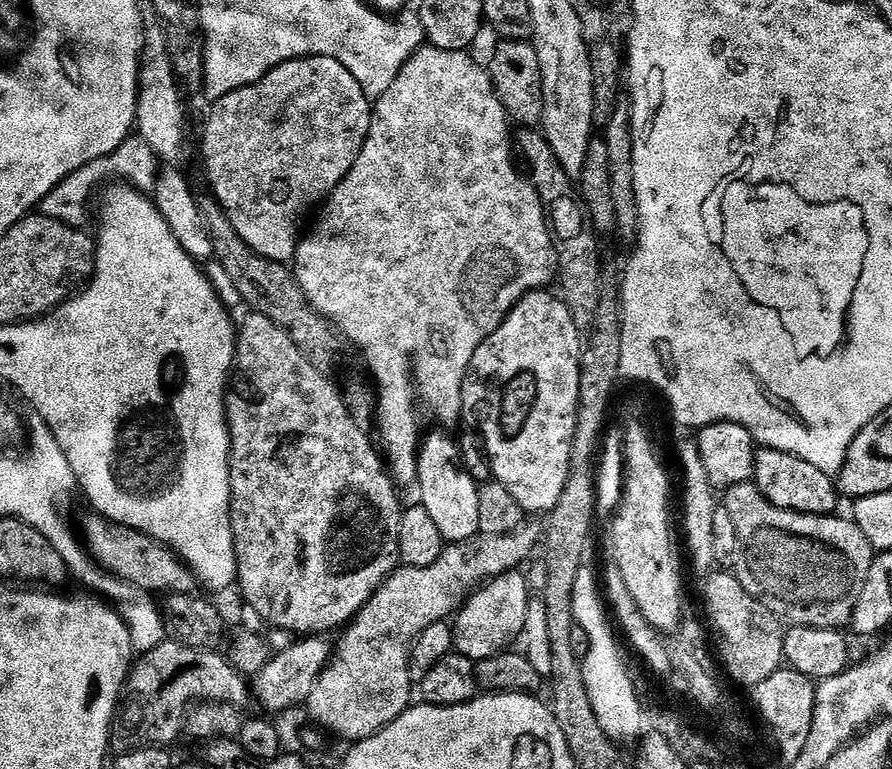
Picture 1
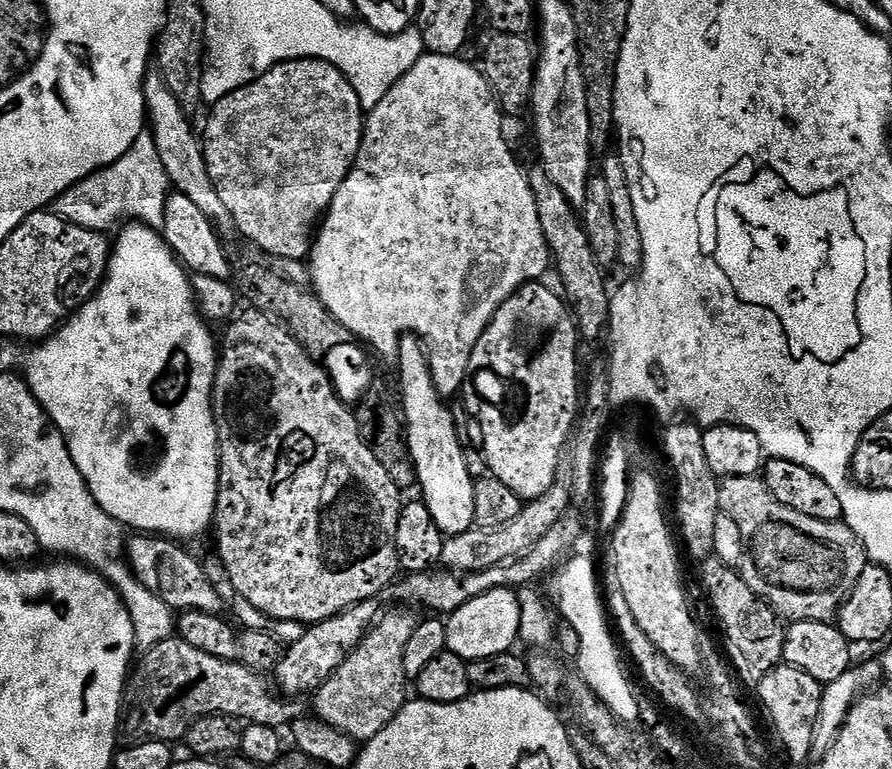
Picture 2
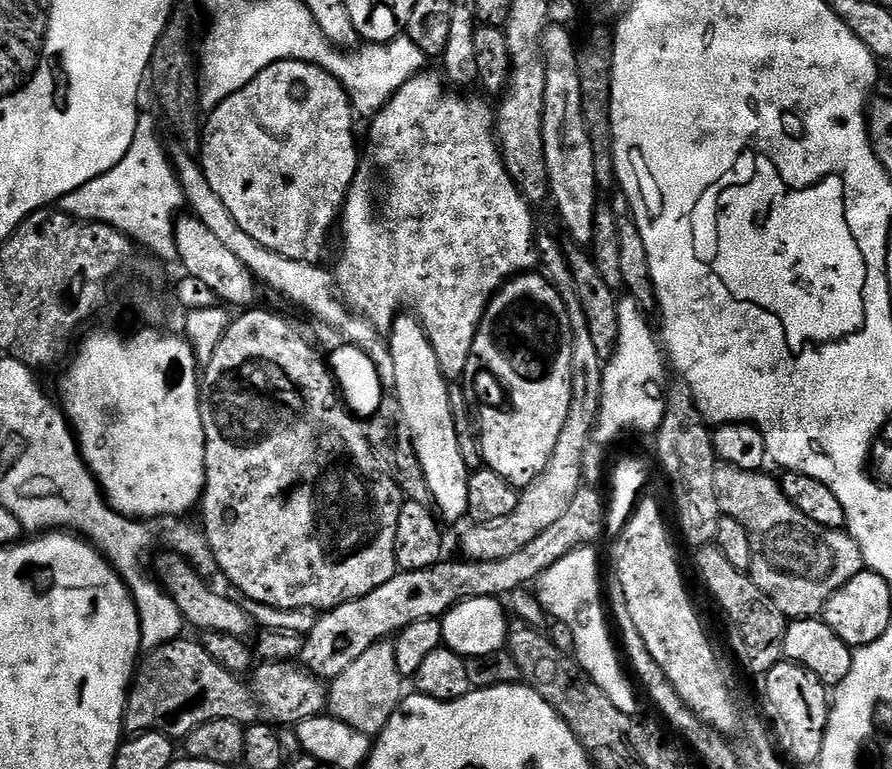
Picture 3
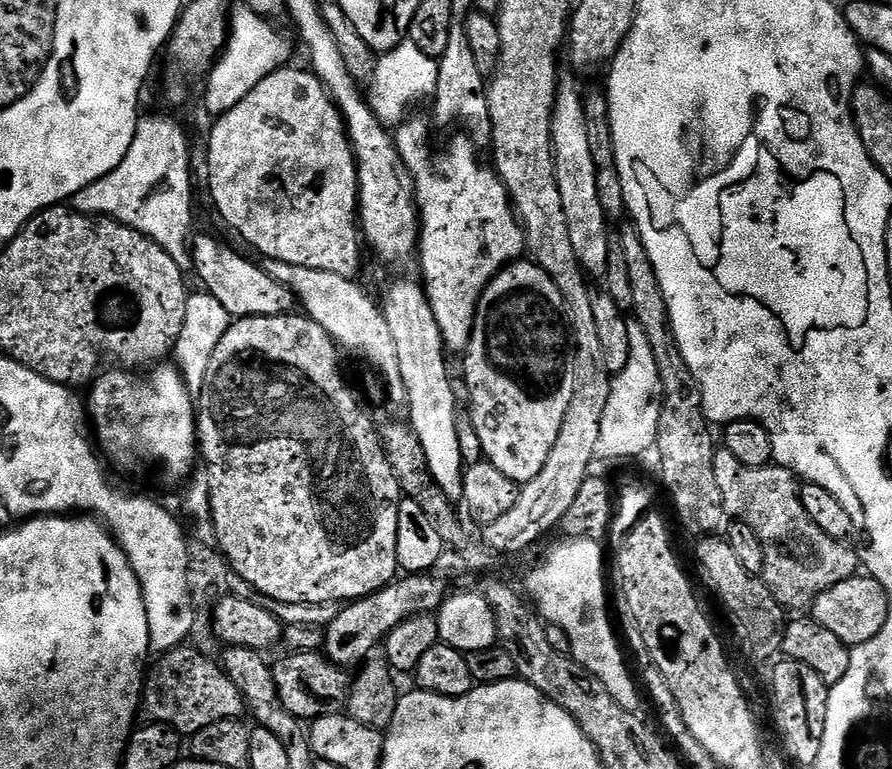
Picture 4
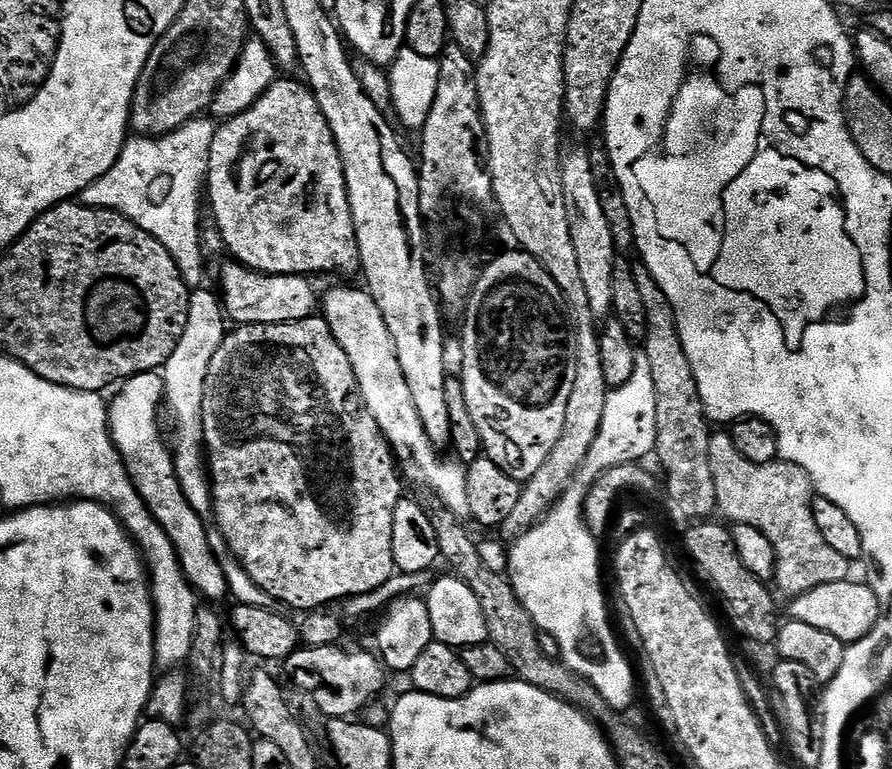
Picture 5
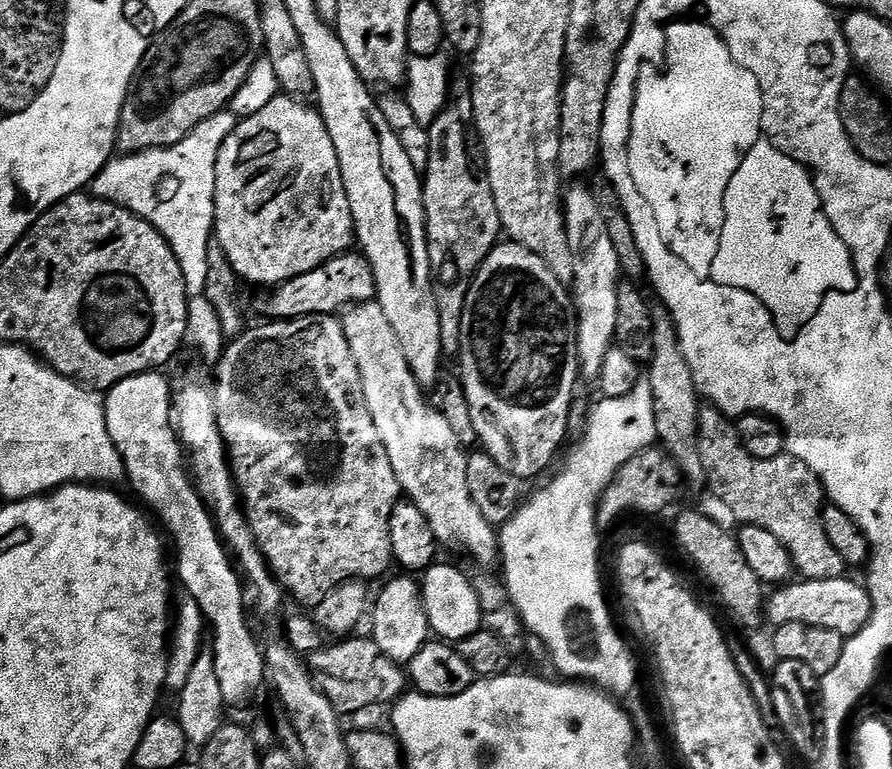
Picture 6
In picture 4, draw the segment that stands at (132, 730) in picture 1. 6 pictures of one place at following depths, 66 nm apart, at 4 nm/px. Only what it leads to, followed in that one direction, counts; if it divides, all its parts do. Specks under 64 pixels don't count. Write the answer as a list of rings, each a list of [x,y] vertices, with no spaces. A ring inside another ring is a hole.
[[[181,646],[163,653],[156,665],[147,669],[144,691],[138,709],[150,724],[175,728],[185,737],[210,726],[215,720],[238,720],[245,715],[244,696],[234,682],[212,660],[189,646]],[[294,652],[284,654],[280,661],[272,664],[272,673],[274,674],[274,686],[278,688],[278,698],[290,710],[290,714],[297,716],[302,722],[311,722],[320,716],[339,713],[345,707],[348,689],[350,687],[350,676],[343,668],[336,664],[331,664],[328,657],[320,652]]]

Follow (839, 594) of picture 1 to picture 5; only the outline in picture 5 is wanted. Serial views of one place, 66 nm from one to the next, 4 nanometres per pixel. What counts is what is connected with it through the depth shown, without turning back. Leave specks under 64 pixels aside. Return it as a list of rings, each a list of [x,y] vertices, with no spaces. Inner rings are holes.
[[[716,430],[710,438],[710,474],[714,474],[719,515],[724,515],[723,519],[732,524],[755,526],[766,534],[766,538],[770,538],[770,546],[774,546],[776,555],[774,584],[788,598],[801,596],[818,586],[849,579],[850,561],[842,558],[842,554],[835,552],[823,540],[814,522],[814,489],[802,466],[788,464],[779,458],[771,464],[750,462],[750,458],[743,456],[738,446],[734,446],[727,431]]]

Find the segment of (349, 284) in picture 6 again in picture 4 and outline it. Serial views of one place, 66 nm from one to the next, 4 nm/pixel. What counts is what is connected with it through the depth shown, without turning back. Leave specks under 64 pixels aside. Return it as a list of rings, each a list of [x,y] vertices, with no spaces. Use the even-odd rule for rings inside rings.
[[[193,235],[190,240],[194,276],[204,283],[203,291],[221,302],[232,318],[241,316],[287,316],[293,311],[294,297],[286,286],[274,282],[259,264],[251,264],[215,235]]]

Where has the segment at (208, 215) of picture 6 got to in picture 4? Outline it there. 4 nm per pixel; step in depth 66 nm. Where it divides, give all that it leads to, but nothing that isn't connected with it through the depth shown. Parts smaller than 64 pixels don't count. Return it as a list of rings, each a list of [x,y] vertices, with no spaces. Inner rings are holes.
[[[156,116],[153,120],[141,119],[136,126],[134,142],[130,142],[130,150],[110,174],[90,182],[70,201],[71,207],[83,216],[108,216],[119,224],[138,230],[146,238],[158,242],[184,273],[193,271],[190,237],[193,235],[191,204],[194,201],[194,189],[191,184],[191,170],[188,169],[188,149],[190,136],[184,133],[184,128],[176,120],[167,120],[164,116]]]

